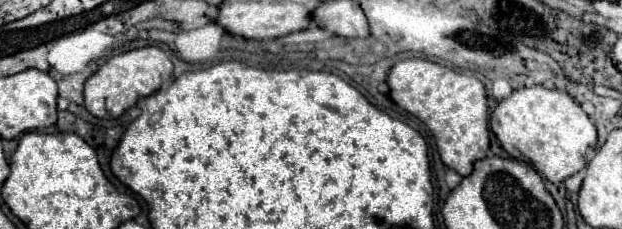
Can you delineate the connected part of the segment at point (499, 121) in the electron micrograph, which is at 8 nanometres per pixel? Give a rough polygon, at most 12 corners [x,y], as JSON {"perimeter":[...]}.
{"perimeter":[[515,89],[489,125],[551,183],[579,173],[595,125],[567,91]]}

